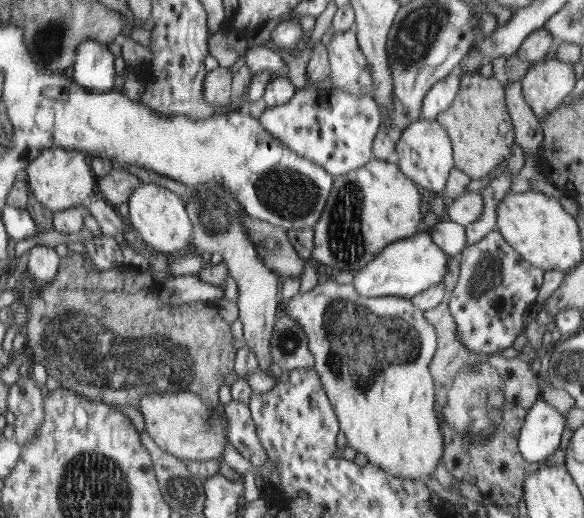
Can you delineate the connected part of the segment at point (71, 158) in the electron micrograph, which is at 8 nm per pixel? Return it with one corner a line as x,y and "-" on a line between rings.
46,148
25,169
27,181
38,202
53,213
80,206
94,191
94,177
86,163
86,153
64,148

